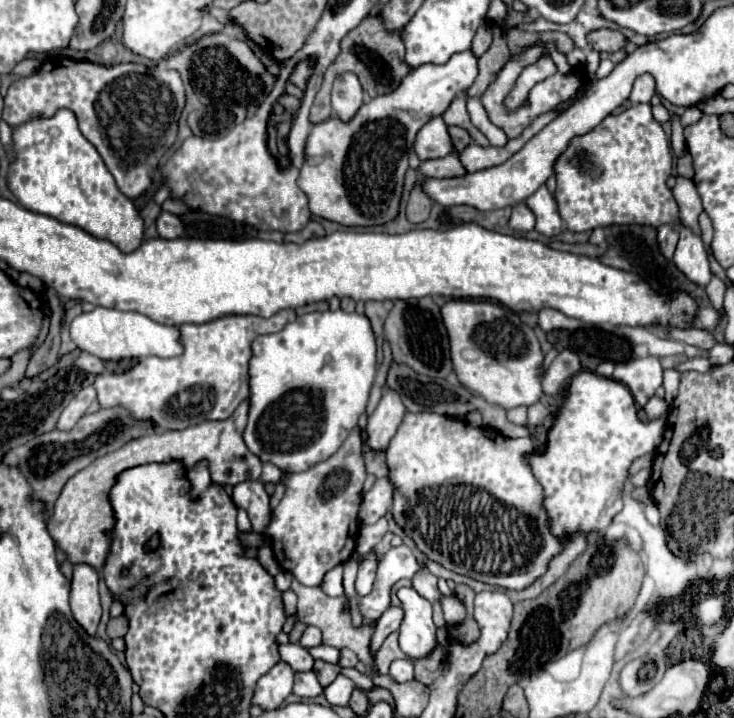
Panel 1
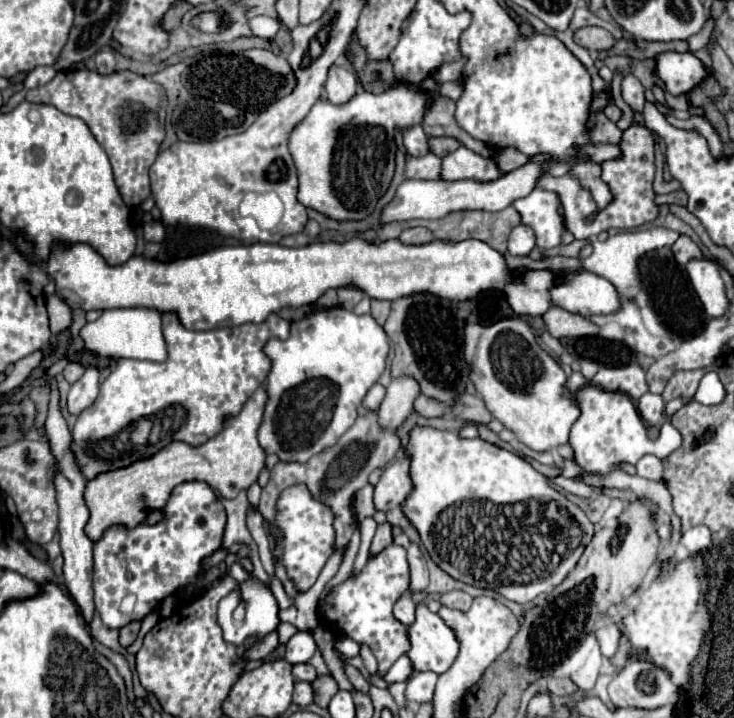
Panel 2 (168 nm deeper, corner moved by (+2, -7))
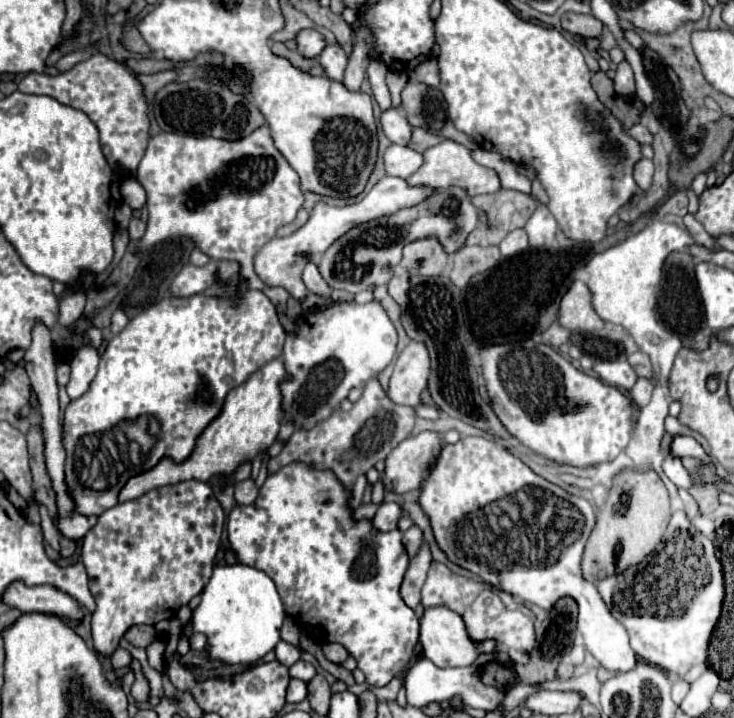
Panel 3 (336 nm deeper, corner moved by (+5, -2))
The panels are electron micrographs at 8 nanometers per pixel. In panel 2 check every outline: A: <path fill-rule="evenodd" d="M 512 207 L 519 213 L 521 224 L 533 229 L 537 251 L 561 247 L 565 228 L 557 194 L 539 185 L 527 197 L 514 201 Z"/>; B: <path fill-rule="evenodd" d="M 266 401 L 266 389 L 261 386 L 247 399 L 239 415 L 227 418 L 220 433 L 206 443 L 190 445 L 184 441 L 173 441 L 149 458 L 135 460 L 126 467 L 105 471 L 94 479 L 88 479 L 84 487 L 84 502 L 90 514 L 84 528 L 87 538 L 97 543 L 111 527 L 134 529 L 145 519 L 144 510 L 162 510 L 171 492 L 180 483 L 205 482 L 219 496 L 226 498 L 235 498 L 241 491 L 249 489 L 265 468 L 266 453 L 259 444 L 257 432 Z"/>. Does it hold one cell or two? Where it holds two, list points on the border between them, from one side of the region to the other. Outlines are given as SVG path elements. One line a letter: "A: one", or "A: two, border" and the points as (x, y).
A: one
B: one

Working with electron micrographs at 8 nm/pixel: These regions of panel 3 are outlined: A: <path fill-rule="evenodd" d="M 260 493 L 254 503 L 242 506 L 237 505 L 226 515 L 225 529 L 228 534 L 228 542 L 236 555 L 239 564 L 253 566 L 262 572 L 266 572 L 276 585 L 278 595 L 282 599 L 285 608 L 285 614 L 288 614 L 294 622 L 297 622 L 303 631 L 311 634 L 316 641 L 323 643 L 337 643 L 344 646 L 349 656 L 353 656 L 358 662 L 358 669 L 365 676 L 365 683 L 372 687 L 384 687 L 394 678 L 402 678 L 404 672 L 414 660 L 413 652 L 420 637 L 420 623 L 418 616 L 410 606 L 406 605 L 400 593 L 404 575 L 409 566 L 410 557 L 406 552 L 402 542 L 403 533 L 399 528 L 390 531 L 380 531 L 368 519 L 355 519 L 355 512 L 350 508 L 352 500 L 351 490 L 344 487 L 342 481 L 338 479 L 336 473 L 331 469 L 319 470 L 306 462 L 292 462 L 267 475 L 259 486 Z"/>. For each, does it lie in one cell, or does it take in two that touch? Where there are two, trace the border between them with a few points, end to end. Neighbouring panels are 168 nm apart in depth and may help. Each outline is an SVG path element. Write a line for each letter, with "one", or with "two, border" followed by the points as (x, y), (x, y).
A: one

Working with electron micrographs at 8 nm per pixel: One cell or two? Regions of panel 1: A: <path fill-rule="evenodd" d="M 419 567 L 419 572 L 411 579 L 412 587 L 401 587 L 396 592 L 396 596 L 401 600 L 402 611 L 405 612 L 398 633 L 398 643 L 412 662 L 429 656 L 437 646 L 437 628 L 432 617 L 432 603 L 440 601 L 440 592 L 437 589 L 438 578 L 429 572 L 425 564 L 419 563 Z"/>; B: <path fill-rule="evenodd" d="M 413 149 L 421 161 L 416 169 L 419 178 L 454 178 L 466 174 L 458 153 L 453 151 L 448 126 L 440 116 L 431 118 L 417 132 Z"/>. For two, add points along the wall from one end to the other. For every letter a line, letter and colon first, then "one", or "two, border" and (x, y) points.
A: two, border (412, 587), (422, 595), (432, 602)
B: two, border (453, 153), (437, 157), (421, 161)

